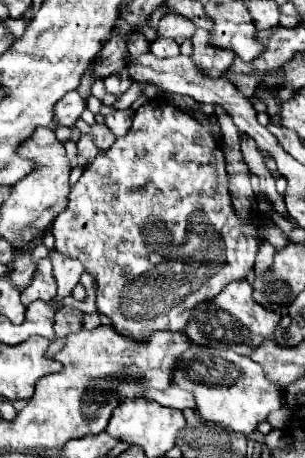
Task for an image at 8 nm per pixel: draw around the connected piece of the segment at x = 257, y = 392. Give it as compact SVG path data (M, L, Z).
M225 351L227 353L227 359L229 363L237 365L237 381L233 385L203 385L203 383L193 383L193 381L187 381L187 385L179 385L187 391L193 393L195 397L195 413L203 419L203 421L209 421L209 423L215 423L215 425L221 425L225 429L231 429L231 431L237 431L237 433L243 433L243 435L249 435L251 431L255 431L257 423L265 421L265 417L275 411L275 409L281 409L281 389L271 383L263 369L249 361L247 357L239 357L231 351Z

